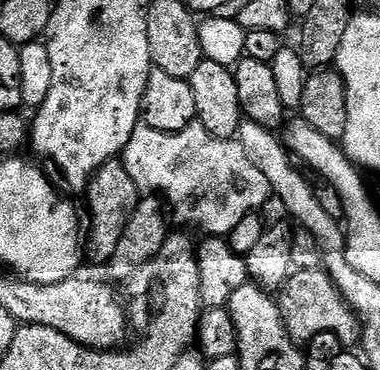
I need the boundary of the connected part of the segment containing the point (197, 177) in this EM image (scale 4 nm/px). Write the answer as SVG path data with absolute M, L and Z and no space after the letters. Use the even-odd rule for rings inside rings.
M195 121L189 123L183 131L164 133L151 127L139 125L132 133L126 150L120 156L123 165L128 169L132 181L139 188L147 187L150 191L159 191L174 206L174 211L186 223L198 227L202 223L202 207L218 207L210 215L210 223L219 227L219 232L229 232L245 215L251 214L268 199L268 191L260 178L258 170L248 161L248 155L238 144L237 138L214 139L208 129Z

